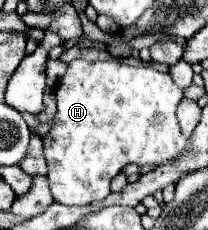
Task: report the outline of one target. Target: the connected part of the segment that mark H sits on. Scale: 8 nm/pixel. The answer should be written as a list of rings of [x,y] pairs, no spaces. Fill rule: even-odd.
[[[73,60],[55,94],[57,114],[49,132],[43,136],[43,156],[49,168],[49,190],[53,200],[59,204],[83,206],[95,200],[103,200],[111,192],[111,178],[117,176],[125,164],[133,162],[137,166],[159,166],[167,160],[179,158],[183,148],[187,146],[187,138],[181,134],[175,116],[177,104],[183,100],[183,90],[167,72],[157,72],[149,66],[129,66],[119,60]]]

